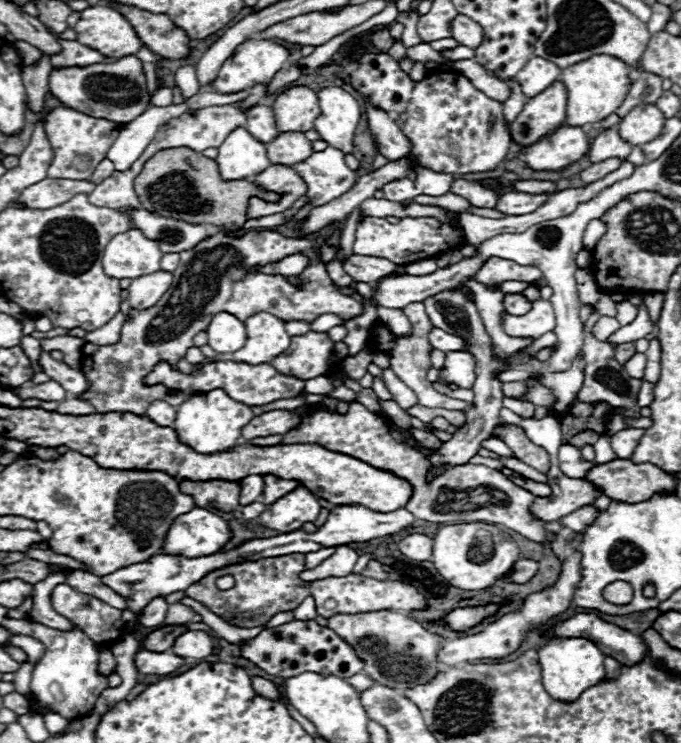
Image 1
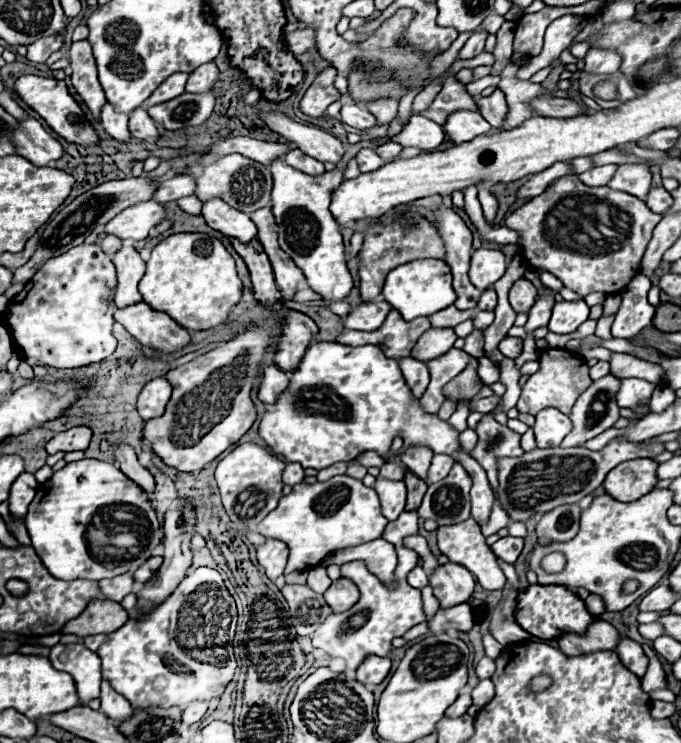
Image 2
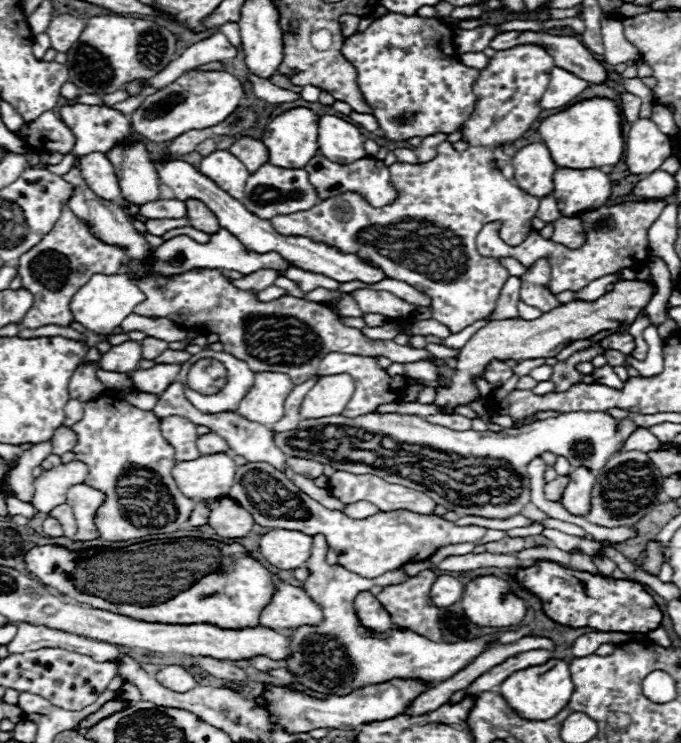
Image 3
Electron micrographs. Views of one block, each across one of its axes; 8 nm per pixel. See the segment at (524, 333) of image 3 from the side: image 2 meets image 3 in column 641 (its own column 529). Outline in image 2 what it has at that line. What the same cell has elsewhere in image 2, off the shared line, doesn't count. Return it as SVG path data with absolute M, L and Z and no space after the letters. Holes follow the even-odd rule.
M526 278L516 280L514 286L510 288L510 304L516 312L530 312L530 308L536 302L536 296L538 296L536 286Z

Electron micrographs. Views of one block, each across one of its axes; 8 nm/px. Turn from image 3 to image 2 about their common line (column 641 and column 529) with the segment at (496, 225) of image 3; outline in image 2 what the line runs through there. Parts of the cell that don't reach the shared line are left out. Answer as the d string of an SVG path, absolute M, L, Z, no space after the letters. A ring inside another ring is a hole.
M580 180L570 194L544 192L512 212L502 226L520 234L520 254L536 270L554 274L562 284L580 296L590 292L622 292L640 272L650 230L662 220L642 200L608 186L584 186Z

